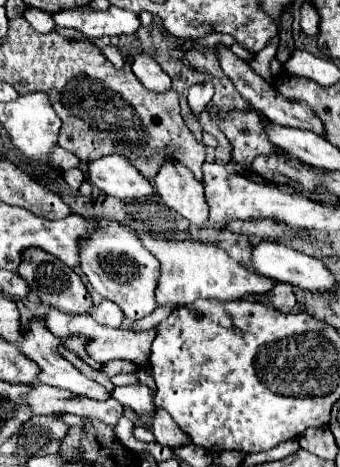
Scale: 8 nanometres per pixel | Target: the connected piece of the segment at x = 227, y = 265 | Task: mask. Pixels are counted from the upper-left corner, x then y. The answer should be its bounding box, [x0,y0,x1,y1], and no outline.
[129,229,273,307]

